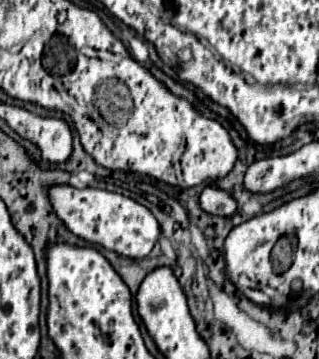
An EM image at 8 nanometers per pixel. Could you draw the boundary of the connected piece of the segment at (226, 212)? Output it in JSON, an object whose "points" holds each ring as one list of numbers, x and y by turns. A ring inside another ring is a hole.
{"points":[[206,186,200,194,200,206,204,212,208,214,214,214,214,216,224,216,224,218,230,218,236,214,236,200,220,190,220,188,214,188,214,186]]}

